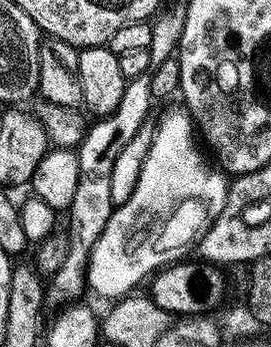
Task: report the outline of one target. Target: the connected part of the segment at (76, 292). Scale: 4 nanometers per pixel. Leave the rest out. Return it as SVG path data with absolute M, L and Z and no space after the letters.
M150 75L142 76L130 81L124 90L124 97L117 110L109 117L100 119L92 123L87 129L87 136L83 143L79 145L77 153L80 160L80 178L77 183L77 194L73 197L73 202L69 209L69 225L71 228L71 245L69 246L69 258L55 276L50 277L49 287L46 289L45 296L58 306L67 306L72 302L82 301L83 295L88 295L87 287L87 262L91 259L91 252L97 246L99 239L105 234L105 226L111 221L111 216L115 213L117 205L113 202L113 170L117 166L117 158L121 158L121 150L137 138L141 129L148 127L151 116L151 106L153 106L153 89L150 85Z

